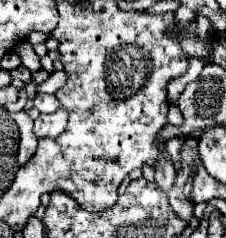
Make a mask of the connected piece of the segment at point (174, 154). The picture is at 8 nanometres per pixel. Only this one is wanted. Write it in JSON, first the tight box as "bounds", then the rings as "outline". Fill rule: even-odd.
{"bounds":[165,134,185,172],"outline":[[[180,134],[178,136],[174,136],[165,143],[165,149],[170,154],[174,162],[176,172],[180,171],[181,168],[181,149],[184,145],[184,137],[185,135]]]}

